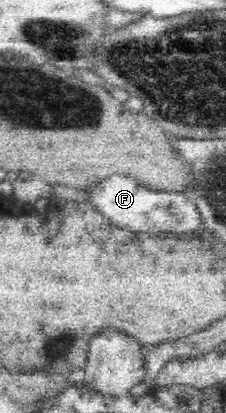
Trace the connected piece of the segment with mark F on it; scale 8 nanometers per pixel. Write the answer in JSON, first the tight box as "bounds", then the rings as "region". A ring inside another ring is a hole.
{"bounds":[88,175,203,235],"region":[[[112,175],[104,183],[90,190],[88,201],[98,207],[108,219],[130,231],[176,231],[178,234],[191,235],[202,230],[203,221],[194,202],[184,194],[155,191],[144,186],[132,175]]]}

